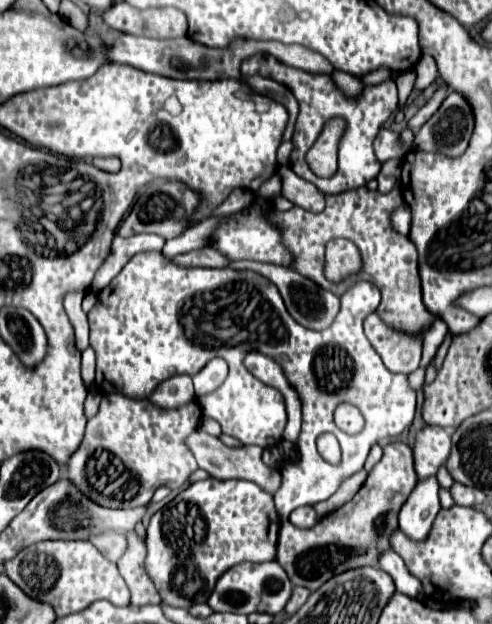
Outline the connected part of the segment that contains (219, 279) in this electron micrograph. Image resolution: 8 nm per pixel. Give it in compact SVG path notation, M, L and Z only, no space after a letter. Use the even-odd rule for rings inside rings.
M162 252L136 254L124 266L124 272L98 294L98 304L88 312L90 346L96 350L98 360L96 384L102 394L122 392L130 398L144 400L172 374L192 376L208 360L220 356L228 362L230 374L220 388L204 396L200 402L202 414L214 418L224 434L234 436L244 446L256 444L268 448L278 444L287 423L284 398L278 390L248 374L244 356L250 350L258 350L278 360L302 400L304 418L296 444L298 456L280 466L282 484L274 494L280 518L288 520L288 486L300 494L296 508L328 500L344 478L364 468L374 444L400 436L414 420L416 392L408 376L388 372L364 336L362 322L378 304L380 290L372 282L356 282L340 298L340 312L332 326L314 332L300 326L288 314L278 288L252 270L184 268L168 260ZM342 402L362 412L366 424L360 434L350 436L336 428L334 410ZM324 432L336 434L342 448L340 464L328 464L318 454L316 438Z

